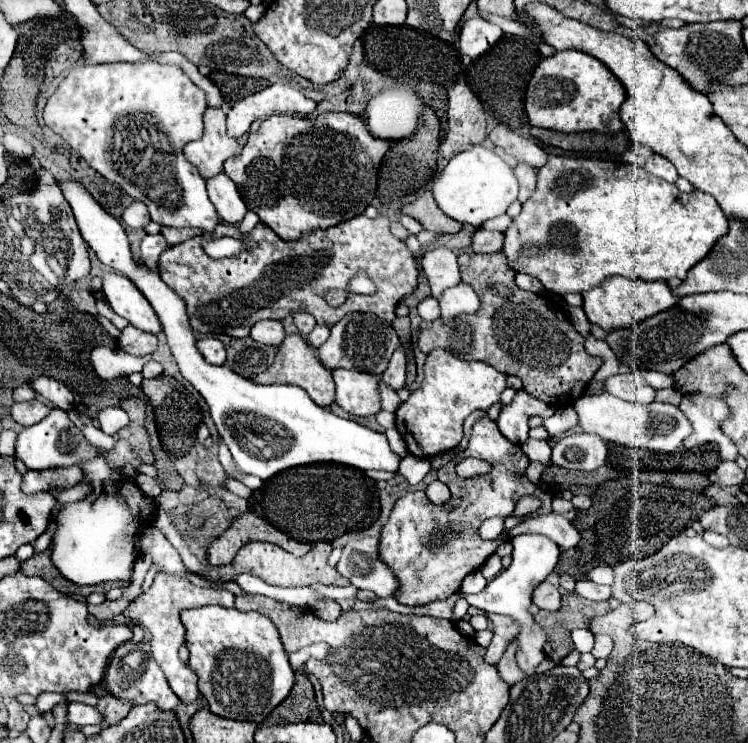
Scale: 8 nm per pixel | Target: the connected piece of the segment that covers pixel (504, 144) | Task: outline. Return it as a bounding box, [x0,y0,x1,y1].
[490,124,548,168]

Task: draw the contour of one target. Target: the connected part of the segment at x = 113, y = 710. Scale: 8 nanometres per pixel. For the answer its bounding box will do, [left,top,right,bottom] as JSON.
[96,696,130,726]

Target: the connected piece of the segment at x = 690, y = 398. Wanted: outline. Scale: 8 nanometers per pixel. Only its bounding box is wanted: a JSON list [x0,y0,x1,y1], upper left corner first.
[678,394,732,452]

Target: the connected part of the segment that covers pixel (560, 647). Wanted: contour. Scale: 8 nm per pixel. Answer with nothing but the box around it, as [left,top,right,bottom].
[534,594,608,664]

